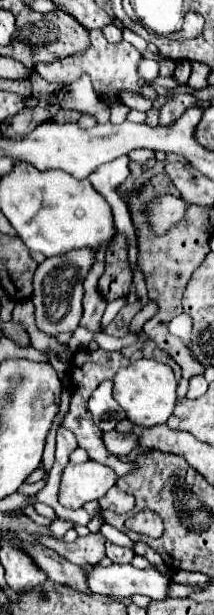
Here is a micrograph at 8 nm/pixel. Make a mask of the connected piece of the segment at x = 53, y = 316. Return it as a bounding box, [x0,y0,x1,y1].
[31,249,95,335]

